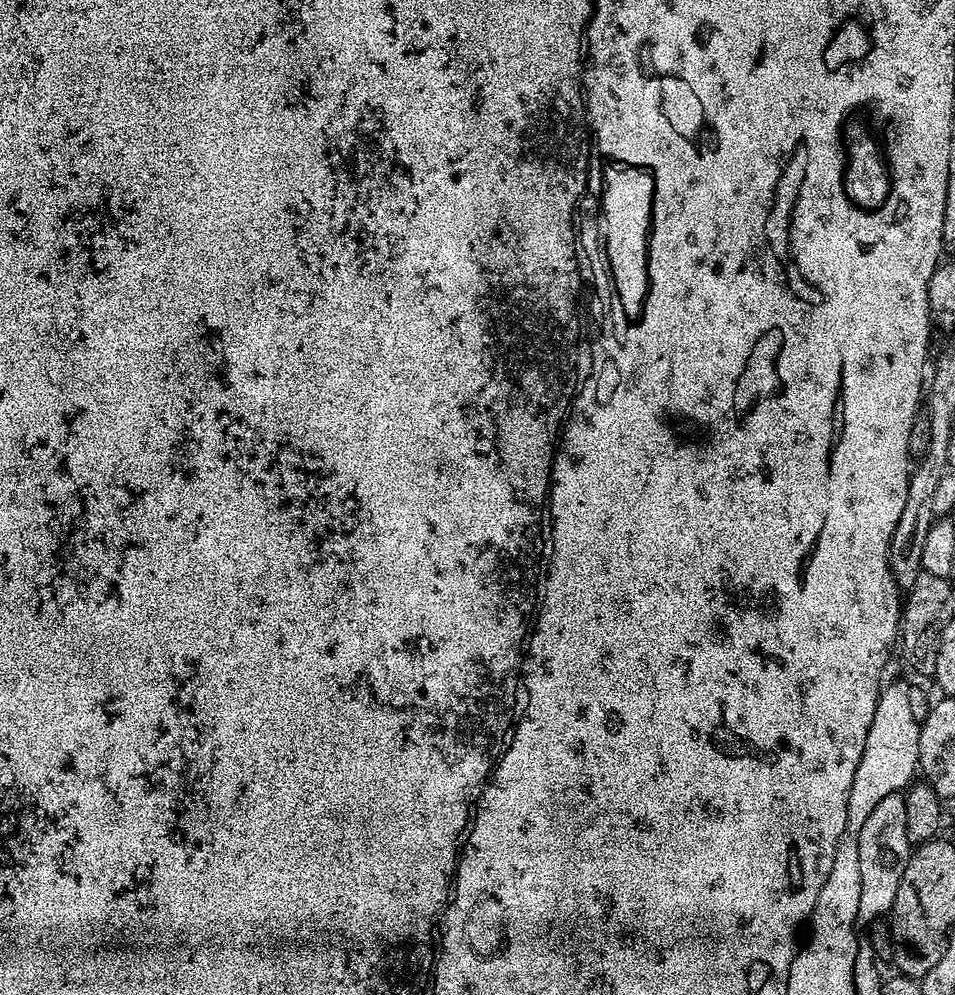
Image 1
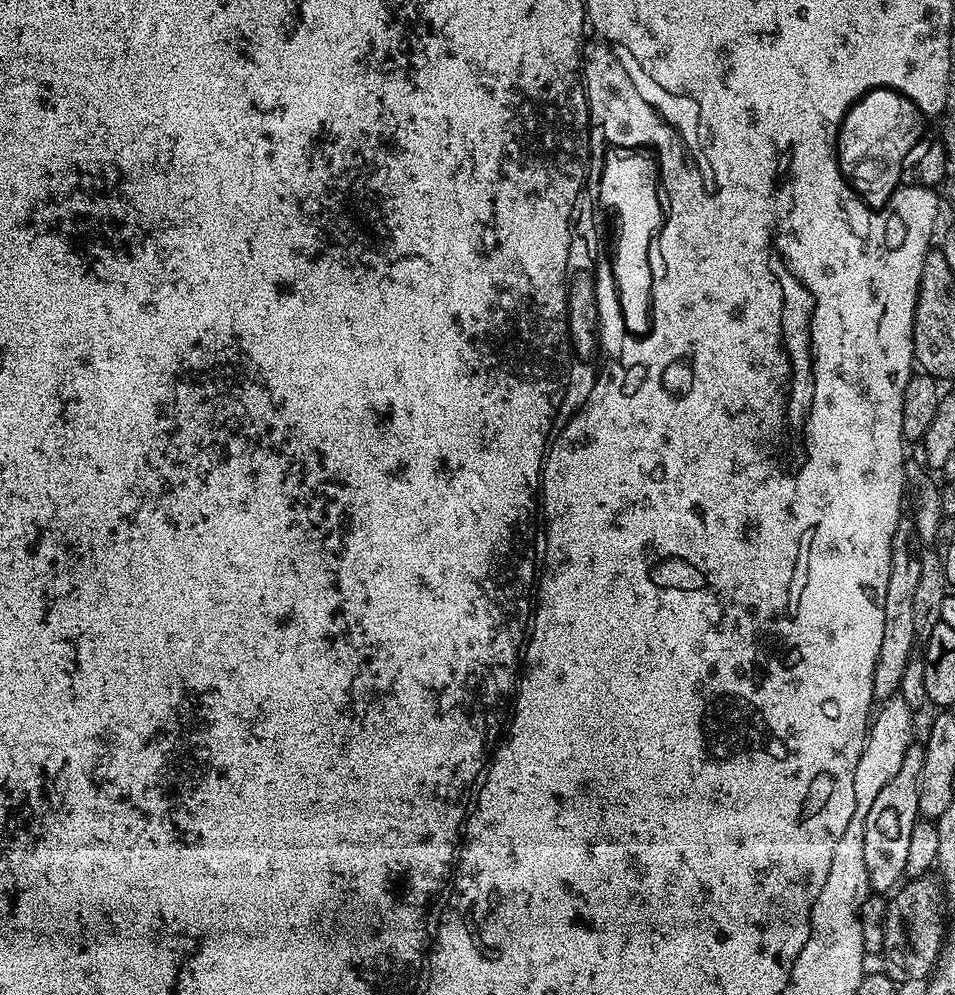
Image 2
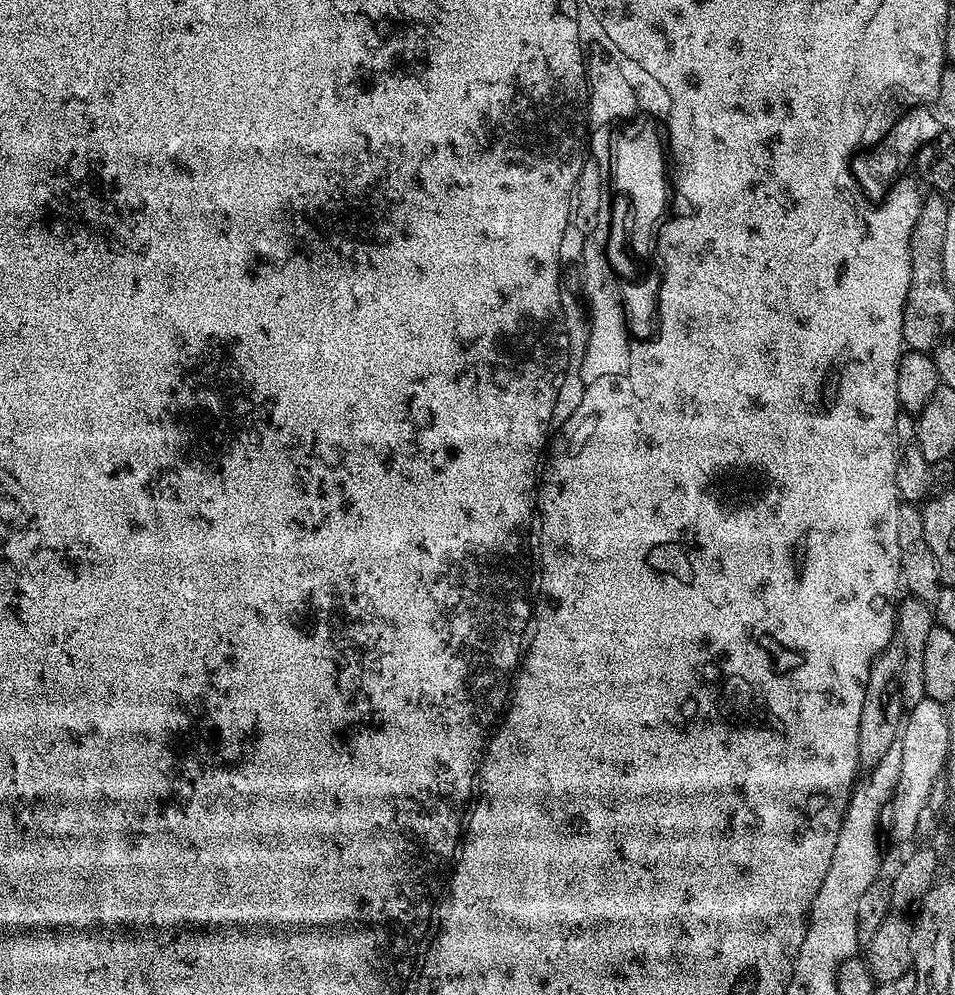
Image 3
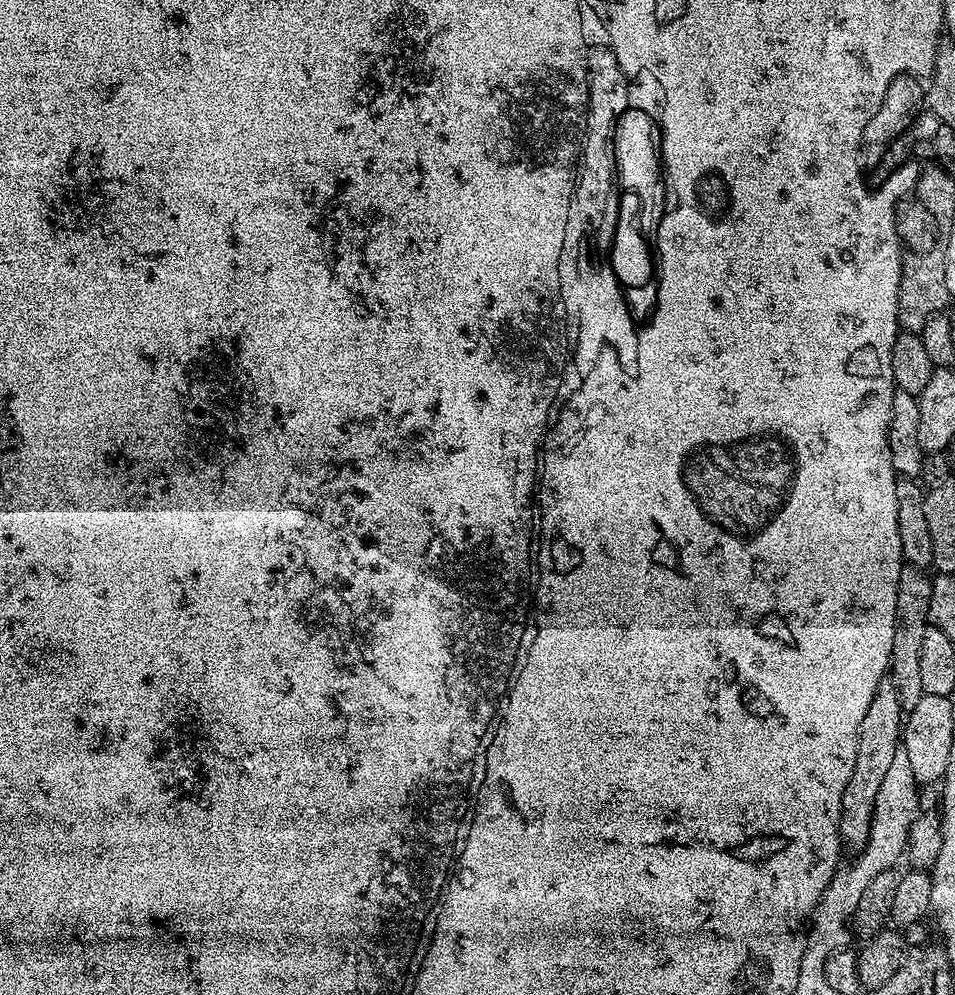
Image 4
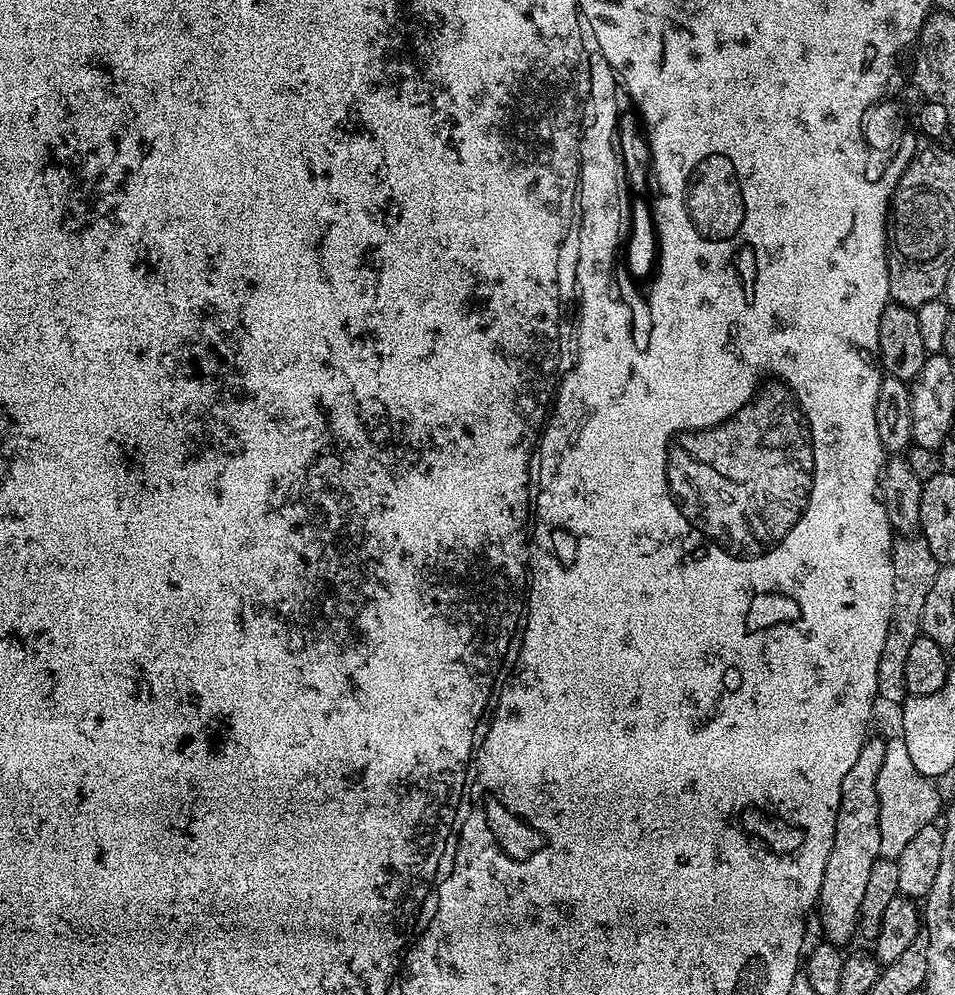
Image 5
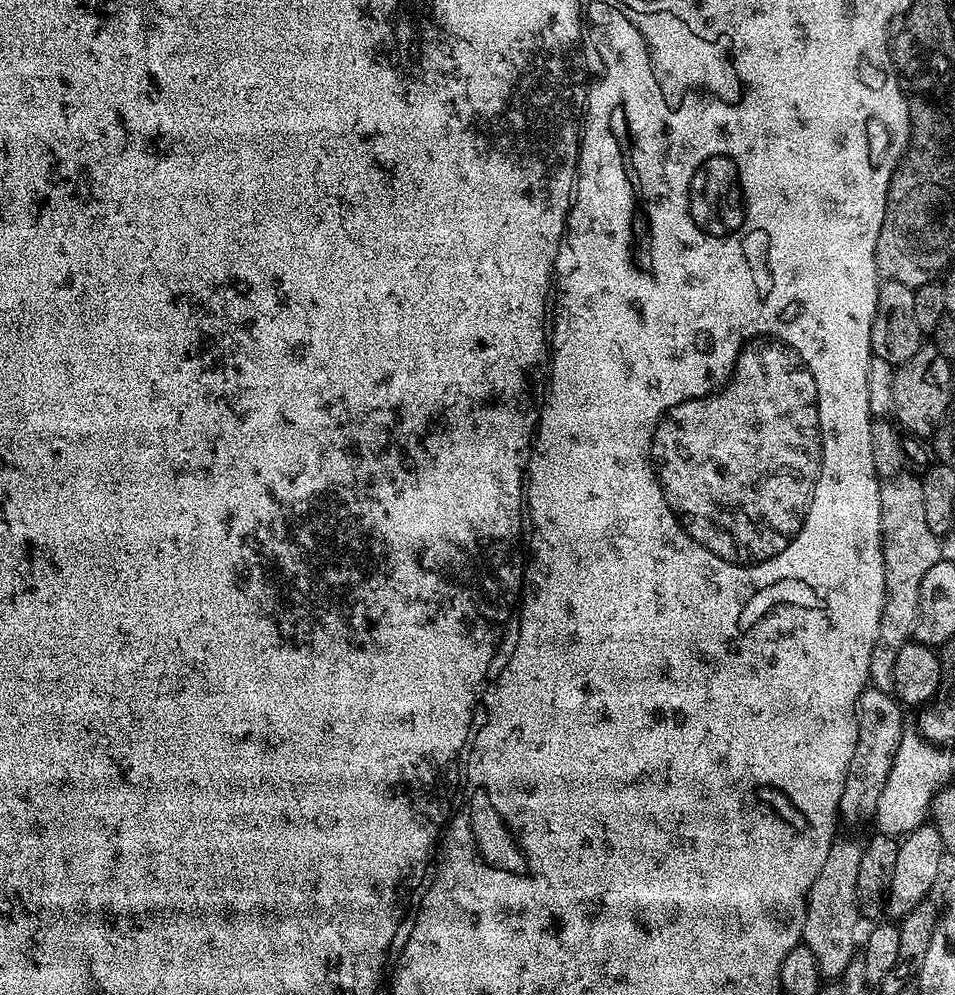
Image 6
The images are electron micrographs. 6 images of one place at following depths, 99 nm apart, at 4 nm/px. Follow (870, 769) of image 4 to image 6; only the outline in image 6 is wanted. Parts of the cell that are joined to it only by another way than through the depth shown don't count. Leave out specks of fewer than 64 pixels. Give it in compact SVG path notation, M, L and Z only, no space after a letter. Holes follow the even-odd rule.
M837 838L826 854L826 863L818 870L818 878L808 895L808 909L804 923L802 943L818 958L820 972L826 978L843 977L846 966L858 956L856 927L862 924L858 902L858 870L864 849L861 842Z

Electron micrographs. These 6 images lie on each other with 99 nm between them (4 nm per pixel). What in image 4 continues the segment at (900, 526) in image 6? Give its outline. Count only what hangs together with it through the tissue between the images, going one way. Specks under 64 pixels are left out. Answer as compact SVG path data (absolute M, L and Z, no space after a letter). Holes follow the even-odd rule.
M905 567L900 574L898 590L896 591L896 633L894 634L894 646L890 661L890 679L894 690L898 690L898 702L901 713L907 714L918 706L924 691L922 690L922 678L919 677L918 661L922 650L922 634L930 626L928 623L928 611L930 610L931 579L919 568Z

